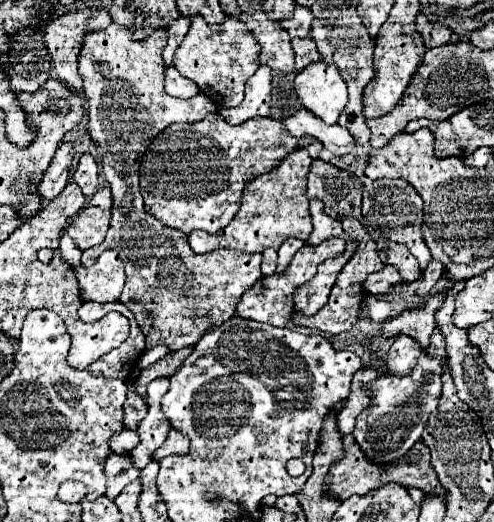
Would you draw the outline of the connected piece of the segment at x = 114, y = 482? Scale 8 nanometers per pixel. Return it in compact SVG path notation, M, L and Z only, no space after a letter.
M112 454L106 460L104 470L106 470L106 476L108 476L108 492L106 492L106 496L110 500L114 500L130 480L138 478L141 474L140 468L134 466L130 456L118 456L118 454Z

